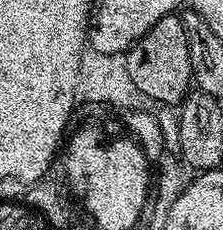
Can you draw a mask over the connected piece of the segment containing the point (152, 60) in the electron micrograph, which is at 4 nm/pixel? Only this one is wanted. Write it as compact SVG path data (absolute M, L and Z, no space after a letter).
M178 16L162 17L160 21L153 23L153 27L149 27L147 34L127 50L125 60L129 71L129 79L133 79L137 91L141 91L143 96L152 103L160 101L163 105L178 106L192 88L189 39L187 38L187 29Z

